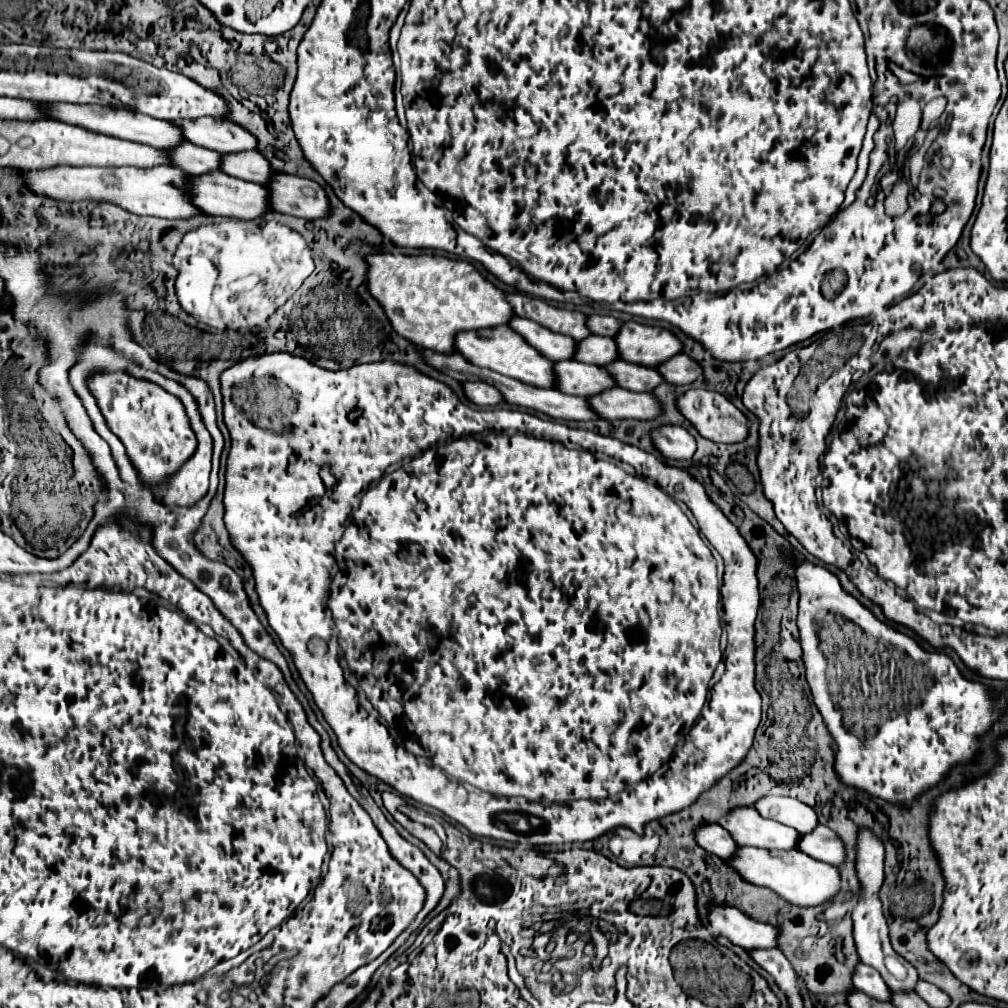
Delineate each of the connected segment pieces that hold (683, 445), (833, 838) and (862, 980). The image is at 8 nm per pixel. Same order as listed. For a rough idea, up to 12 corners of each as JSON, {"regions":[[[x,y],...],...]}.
{"regions":[[[680,425],[650,431],[664,459],[692,459],[694,437]],[[826,825],[800,835],[796,849],[830,865],[844,861],[842,841]],[[856,965],[852,985],[878,1001],[890,1001],[876,969]]]}

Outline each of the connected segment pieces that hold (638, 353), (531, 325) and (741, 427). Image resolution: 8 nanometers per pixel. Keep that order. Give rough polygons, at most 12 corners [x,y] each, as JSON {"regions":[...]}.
{"regions":[[[622,323],[622,361],[656,367],[682,351],[670,331]],[[512,315],[508,327],[550,361],[572,359],[576,341]],[[688,389],[678,411],[714,443],[748,435],[746,417],[718,391]]]}

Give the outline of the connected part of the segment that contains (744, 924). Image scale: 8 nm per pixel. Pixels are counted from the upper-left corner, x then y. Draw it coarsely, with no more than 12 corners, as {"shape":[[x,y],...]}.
{"shape":[[710,903],[708,925],[744,949],[776,947],[778,931]]}

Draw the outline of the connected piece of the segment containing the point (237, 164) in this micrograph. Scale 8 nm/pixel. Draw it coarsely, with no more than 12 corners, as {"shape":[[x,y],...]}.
{"shape":[[254,149],[222,153],[220,169],[258,185],[274,173]]}

